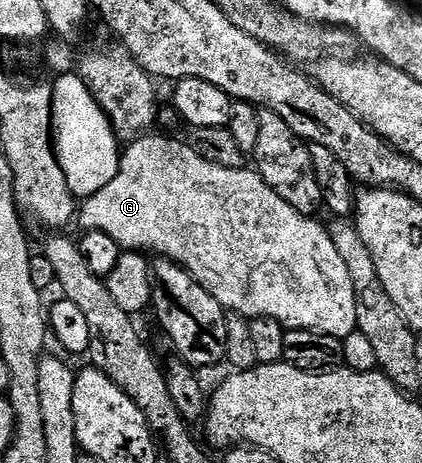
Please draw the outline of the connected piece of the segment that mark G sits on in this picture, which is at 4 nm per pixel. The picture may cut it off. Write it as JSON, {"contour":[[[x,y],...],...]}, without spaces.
{"contour":[[[145,133],[140,138],[131,140],[123,148],[118,165],[118,177],[114,177],[114,181],[110,181],[106,189],[94,193],[79,204],[78,223],[81,223],[84,231],[110,233],[110,237],[114,237],[114,241],[118,241],[118,245],[124,251],[141,253],[153,251],[151,253],[153,256],[174,260],[180,267],[185,267],[199,281],[202,289],[206,289],[206,293],[210,293],[214,301],[223,305],[225,311],[242,315],[249,321],[258,317],[270,317],[277,319],[286,329],[317,331],[343,340],[357,330],[358,309],[356,308],[354,281],[350,281],[350,269],[346,269],[346,261],[342,261],[331,233],[323,222],[319,223],[319,218],[299,215],[294,209],[290,209],[290,205],[286,205],[286,201],[282,201],[282,197],[278,197],[278,193],[274,193],[274,189],[270,189],[270,185],[266,185],[266,181],[255,170],[226,169],[222,165],[214,165],[206,161],[206,157],[198,157],[198,153],[194,153],[194,149],[190,149],[190,145],[183,138],[167,139],[164,135],[156,134]]]}

